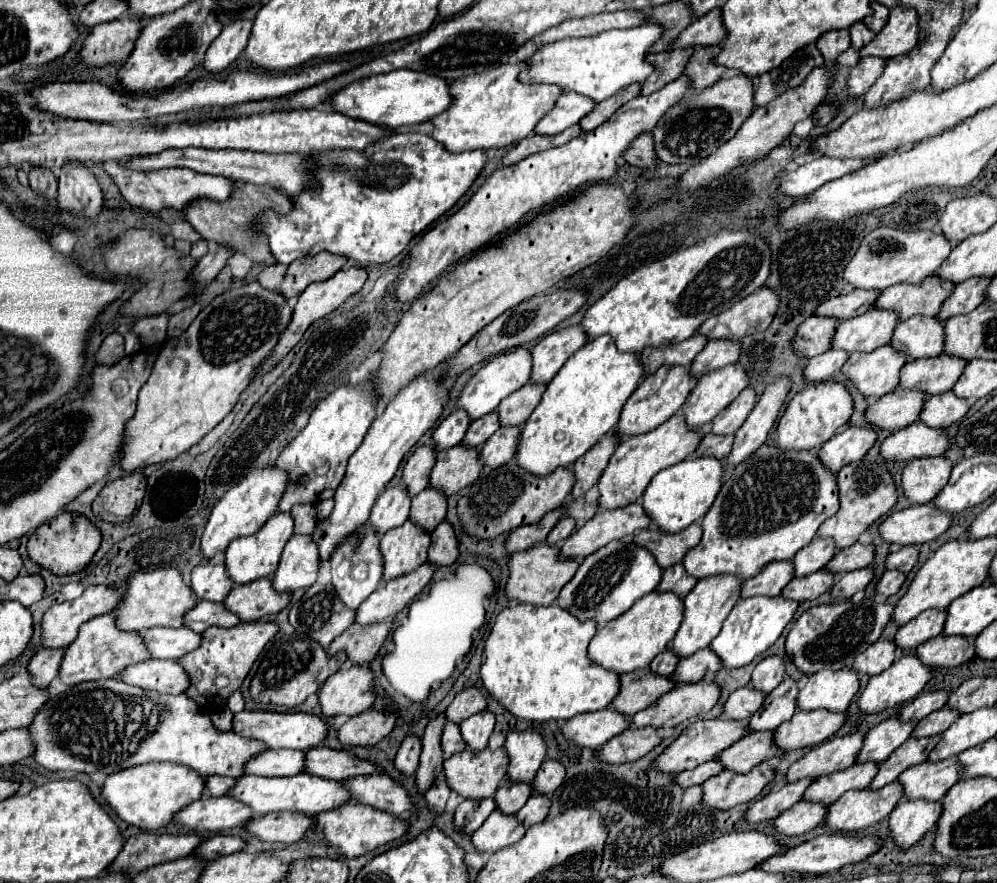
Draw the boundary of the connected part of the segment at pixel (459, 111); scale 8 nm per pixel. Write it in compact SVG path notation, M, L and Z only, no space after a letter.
M526 61L512 65L500 65L500 69L488 69L472 77L464 77L452 83L454 103L442 115L434 117L432 137L444 143L450 151L474 151L474 149L492 149L508 147L518 143L534 133L536 123L552 111L562 89L558 85L544 83L522 83L518 77L526 71Z

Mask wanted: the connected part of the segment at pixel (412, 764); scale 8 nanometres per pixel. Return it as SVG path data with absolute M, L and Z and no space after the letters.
M406 737L402 741L402 747L398 749L394 757L394 767L402 775L414 775L418 769L418 757L420 757L420 739L418 737Z

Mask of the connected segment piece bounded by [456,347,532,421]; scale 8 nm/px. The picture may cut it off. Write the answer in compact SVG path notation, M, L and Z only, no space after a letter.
M518 347L516 351L502 353L502 355L494 357L488 365L484 365L476 375L470 377L470 381L464 385L464 389L458 395L456 407L464 409L468 413L468 417L472 421L476 421L476 419L492 413L504 397L508 397L510 393L520 389L530 379L530 371L532 371L532 359L530 359L528 349Z

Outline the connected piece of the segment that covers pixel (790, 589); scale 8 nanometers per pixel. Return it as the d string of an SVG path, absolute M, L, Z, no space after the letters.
M816 571L808 577L802 577L802 579L792 579L784 591L780 593L784 599L792 599L792 601L798 601L798 603L804 603L804 601L810 601L810 599L816 599L818 595L826 593L830 587L834 585L834 575L828 575L826 571Z

